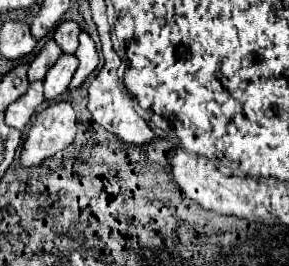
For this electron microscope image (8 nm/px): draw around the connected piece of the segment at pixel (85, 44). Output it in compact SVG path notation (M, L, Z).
M83 30L83 32L79 34L79 48L77 48L75 56L79 58L79 68L75 70L73 80L71 80L71 84L69 84L71 90L79 88L79 86L85 82L85 78L87 78L87 76L97 68L97 64L99 64L99 56L97 56L97 50L95 50L95 42L93 42L91 36L87 34L87 30Z

